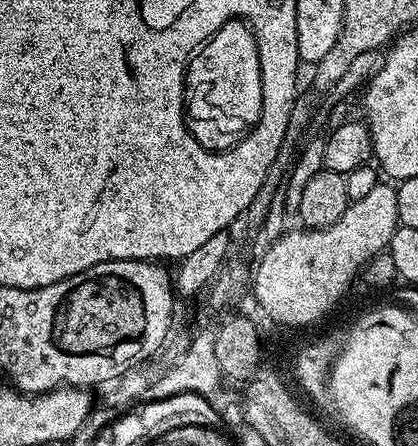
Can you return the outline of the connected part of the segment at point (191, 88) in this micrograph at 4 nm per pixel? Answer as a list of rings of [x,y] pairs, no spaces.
[[[231,18],[188,59],[184,71],[184,113],[188,130],[207,150],[230,150],[260,119],[264,107],[264,81],[260,71],[260,49],[247,22]]]

